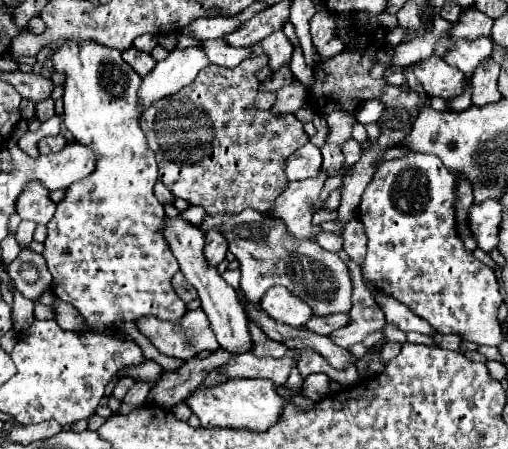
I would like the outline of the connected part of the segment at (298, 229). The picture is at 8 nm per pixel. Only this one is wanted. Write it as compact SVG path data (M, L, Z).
M322 171L314 179L304 179L304 181L294 181L288 183L286 191L276 199L274 207L270 213L274 217L280 217L288 231L294 233L298 239L314 239L318 231L322 231L318 225L312 227L310 219L316 207L322 205L320 201L320 189L326 181L326 175Z

